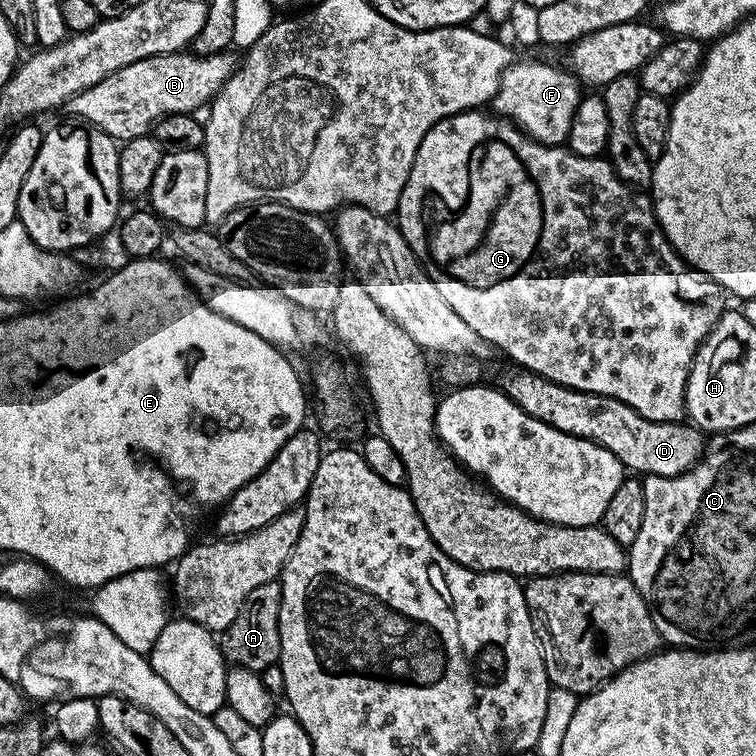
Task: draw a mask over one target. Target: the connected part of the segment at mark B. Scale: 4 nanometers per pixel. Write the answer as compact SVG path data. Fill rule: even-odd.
M181 50L167 52L161 56L142 58L138 62L130 62L130 66L122 66L122 70L102 78L102 82L82 90L77 96L72 96L66 105L66 112L69 112L67 115L98 126L117 142L147 136L153 131L156 121L162 117L173 116L176 112L195 113L196 108L202 107L201 109L203 109L209 101L215 98L220 92L220 88L238 67L237 57L234 58L232 55L231 51L227 51L213 56L198 56L191 51Z

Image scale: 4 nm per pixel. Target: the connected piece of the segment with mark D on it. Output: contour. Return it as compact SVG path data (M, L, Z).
M516 370L502 383L506 393L523 412L570 434L610 450L614 458L632 474L644 476L677 476L690 470L706 451L706 436L699 428L688 422L663 424L642 418L626 402L593 392L583 392L562 386L536 372Z

